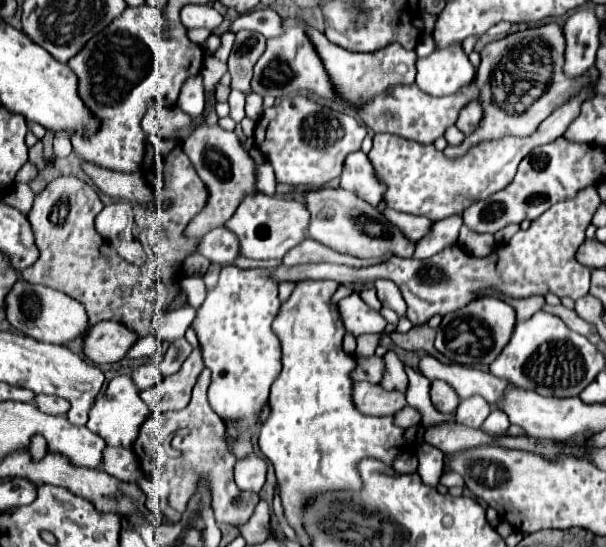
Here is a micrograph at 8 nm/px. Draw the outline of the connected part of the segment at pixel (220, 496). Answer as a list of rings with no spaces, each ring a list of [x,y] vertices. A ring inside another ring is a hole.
[[[205,368],[201,372],[201,376],[197,378],[197,384],[193,388],[193,398],[189,402],[189,406],[185,410],[179,412],[165,412],[159,418],[155,418],[153,422],[149,422],[149,430],[147,430],[147,438],[143,440],[143,454],[147,454],[147,458],[155,456],[159,462],[163,462],[163,474],[171,484],[171,494],[169,494],[169,504],[183,513],[189,499],[197,491],[197,484],[203,480],[209,480],[209,494],[211,494],[211,508],[215,514],[217,524],[233,524],[239,526],[243,522],[247,522],[253,516],[253,510],[257,506],[257,500],[253,500],[251,494],[245,494],[237,488],[235,480],[233,480],[233,466],[235,466],[235,456],[229,448],[227,442],[227,432],[225,432],[225,424],[221,422],[221,418],[209,408],[207,402],[207,388],[211,382],[211,372]],[[179,428],[189,428],[189,436],[185,438],[185,448],[183,454],[179,458],[169,458],[163,452],[163,438],[167,438],[169,434],[173,434],[173,430]]]

